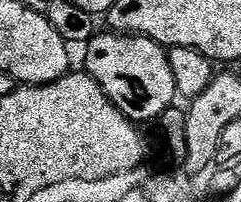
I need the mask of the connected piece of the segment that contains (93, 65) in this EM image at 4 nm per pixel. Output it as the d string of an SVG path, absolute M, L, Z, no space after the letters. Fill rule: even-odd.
M100 31L88 42L84 53L83 68L106 91L106 95L134 123L140 121L159 122L160 117L167 109L173 108L178 94L174 87L174 71L170 71L170 59L168 49L148 37L133 37L130 33L118 33L115 31Z

